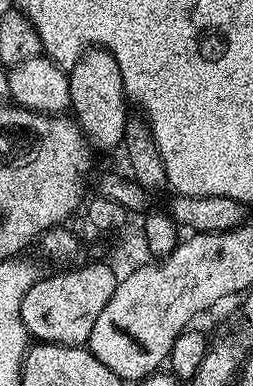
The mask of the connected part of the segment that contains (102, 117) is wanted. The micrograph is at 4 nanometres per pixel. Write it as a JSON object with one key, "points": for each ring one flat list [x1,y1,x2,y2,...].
{"points":[[90,47,82,51,79,61,74,67,68,68,67,74,69,76,69,106,77,124,85,132,85,138,97,149,102,147,103,150,109,151,112,147,120,148,125,138,127,96,123,85,123,73,119,69,119,61,115,61,112,53,104,47]]}

